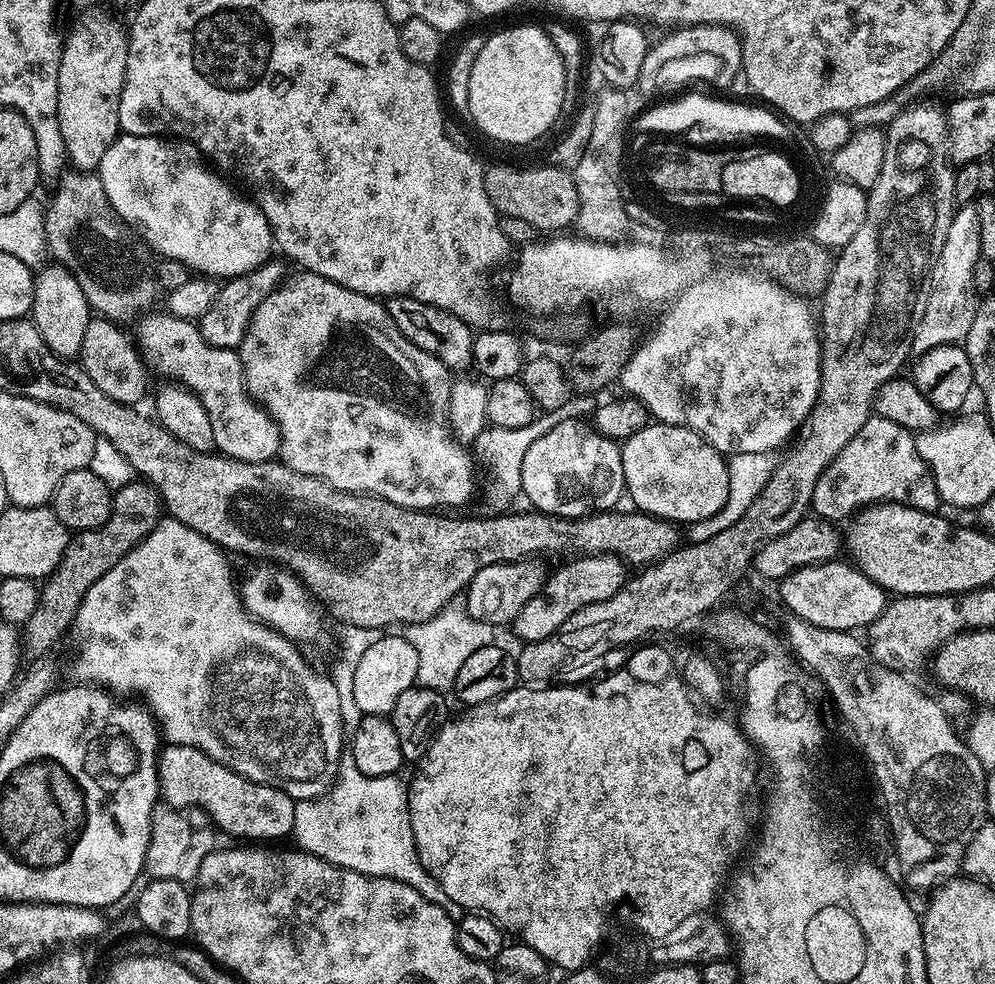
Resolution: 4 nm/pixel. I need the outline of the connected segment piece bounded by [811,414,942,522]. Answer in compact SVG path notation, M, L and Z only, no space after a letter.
M874 414L866 426L842 446L838 458L834 458L822 478L818 478L811 511L821 520L841 522L847 521L857 510L881 502L905 504L923 512L936 512L942 504L932 471L926 466L922 454L918 454L915 435L898 426L898 422Z

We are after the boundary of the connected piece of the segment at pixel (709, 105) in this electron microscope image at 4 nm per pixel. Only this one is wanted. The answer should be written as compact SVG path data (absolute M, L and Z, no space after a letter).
M686 92L678 97L657 103L660 105L644 111L639 117L633 119L633 131L637 131L639 128L644 128L644 130L658 128L658 130L678 132L678 128L683 128L685 132L689 133L694 128L706 128L724 136L760 135L768 138L784 138L788 134L787 121L782 119L773 109L761 105L758 107L740 102L728 102L714 96L693 92Z

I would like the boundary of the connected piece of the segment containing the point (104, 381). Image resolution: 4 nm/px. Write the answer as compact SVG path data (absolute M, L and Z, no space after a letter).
M89 319L86 335L82 338L82 350L78 363L90 378L90 382L94 382L94 386L98 386L98 390L102 390L102 394L110 394L110 398L114 398L118 402L136 406L139 405L139 400L143 398L144 391L148 388L148 372L144 369L145 361L142 359L137 345L135 343L132 345L128 341L127 334L120 328L123 327L117 326L111 320Z

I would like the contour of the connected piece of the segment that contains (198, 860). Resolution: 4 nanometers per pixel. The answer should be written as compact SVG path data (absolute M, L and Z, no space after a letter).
M157 803L150 822L150 842L144 859L144 872L154 880L195 881L206 854L210 854L217 847L216 836L218 837L216 825L201 808L176 808L172 804Z

